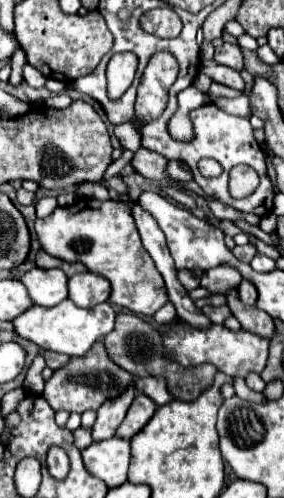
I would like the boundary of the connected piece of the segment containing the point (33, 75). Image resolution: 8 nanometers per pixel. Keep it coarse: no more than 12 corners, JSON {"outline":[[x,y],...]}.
{"outline":[[24,66],[24,80],[32,88],[44,88],[44,74]]}

